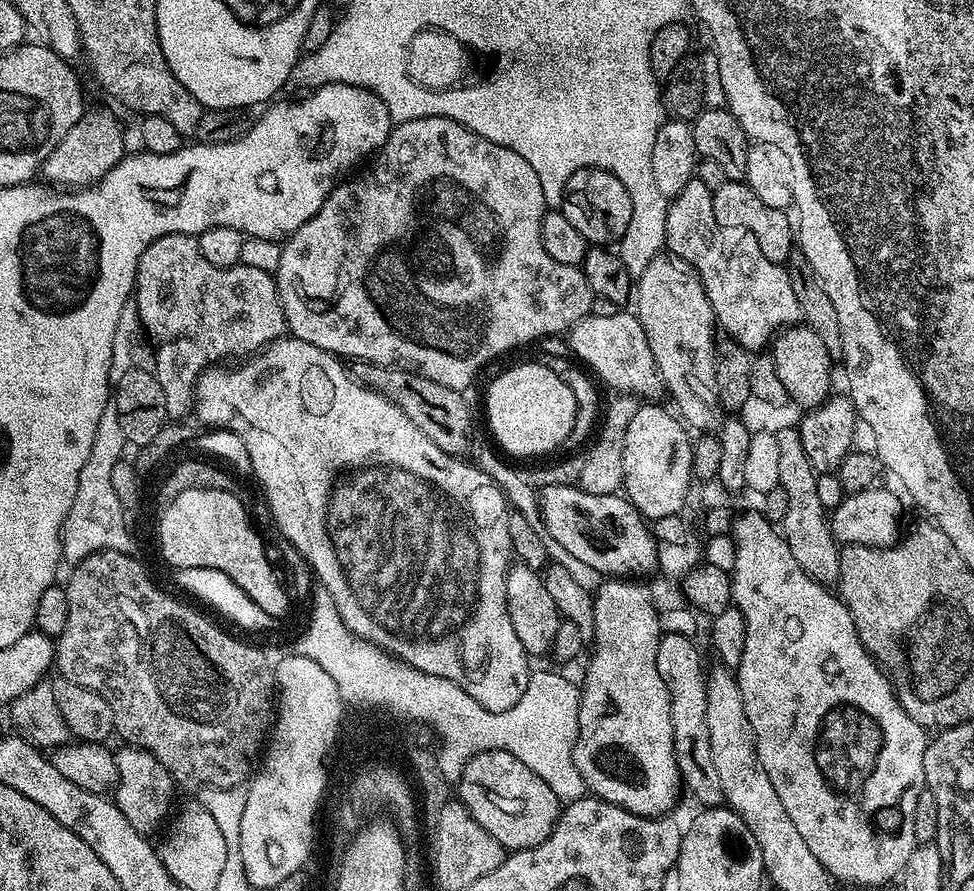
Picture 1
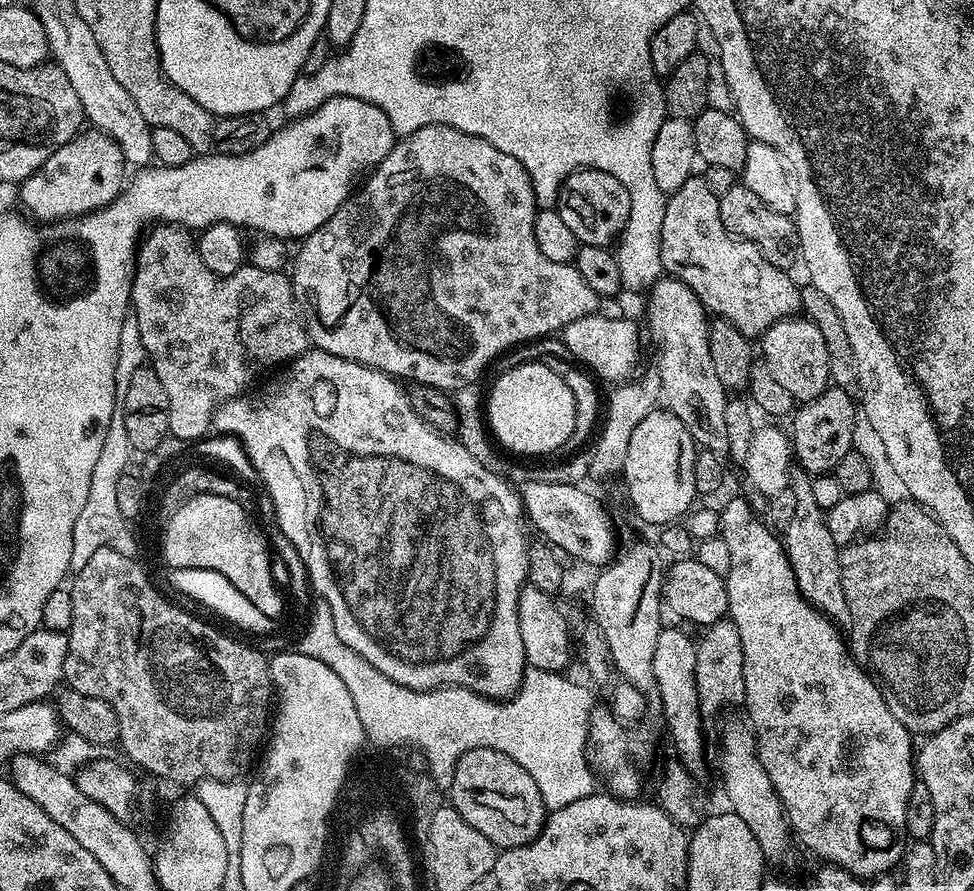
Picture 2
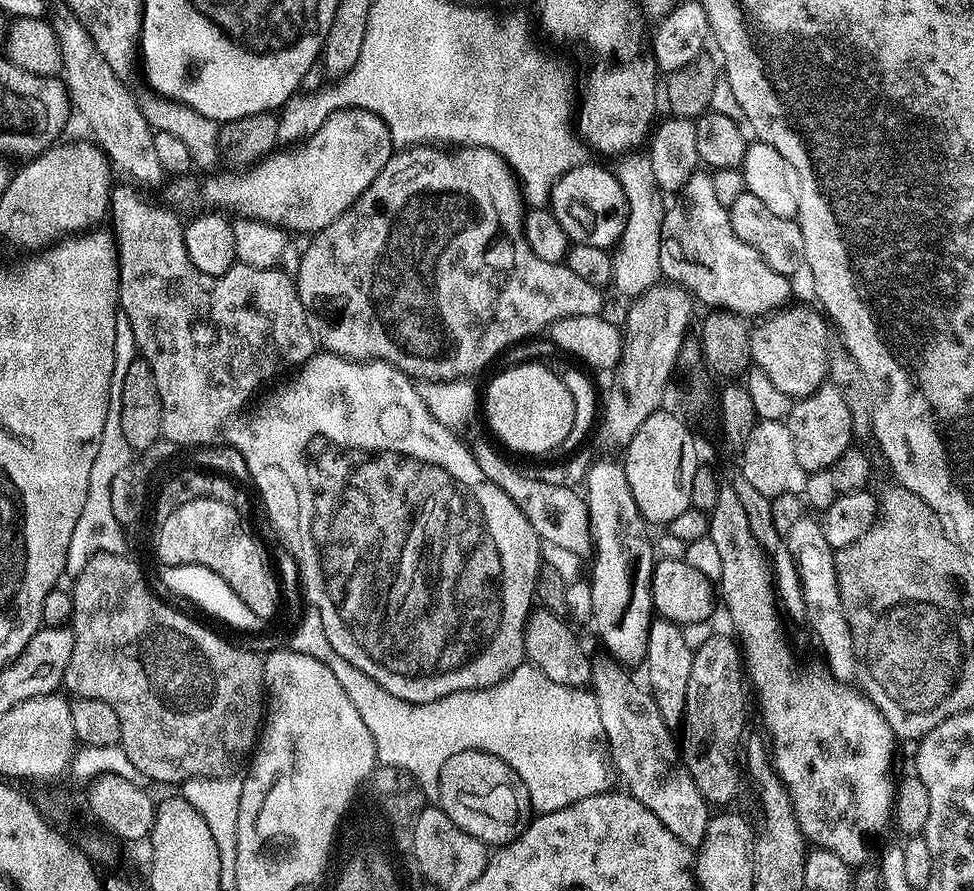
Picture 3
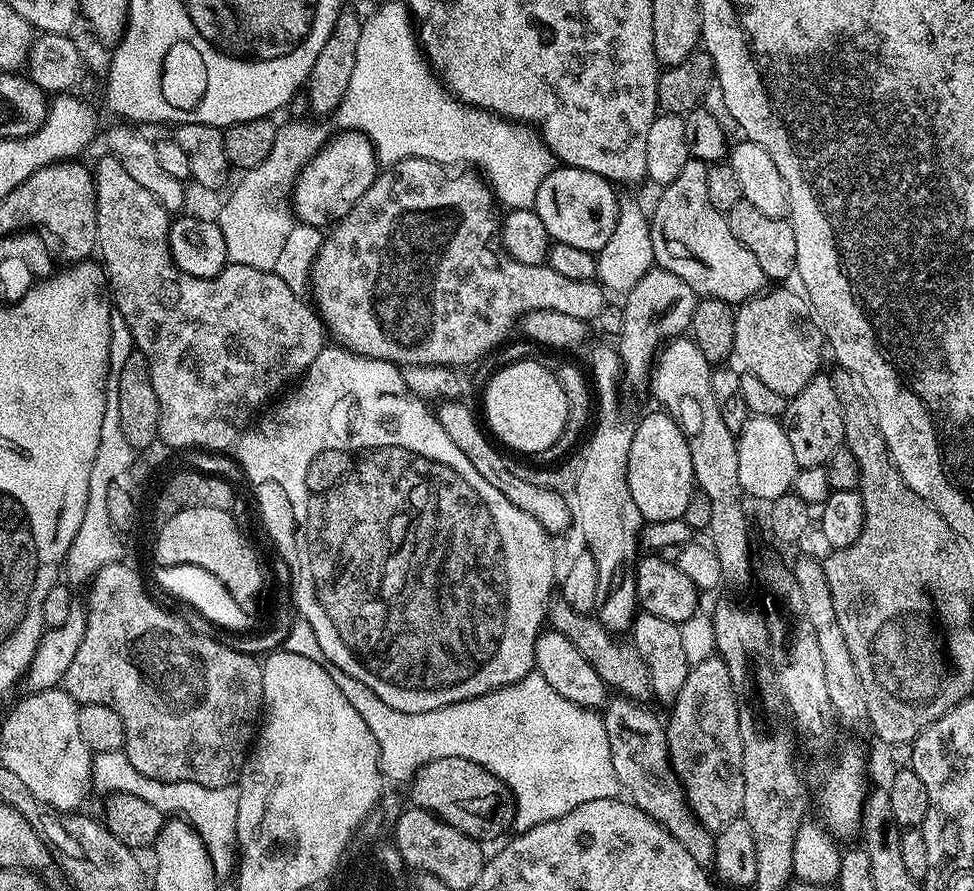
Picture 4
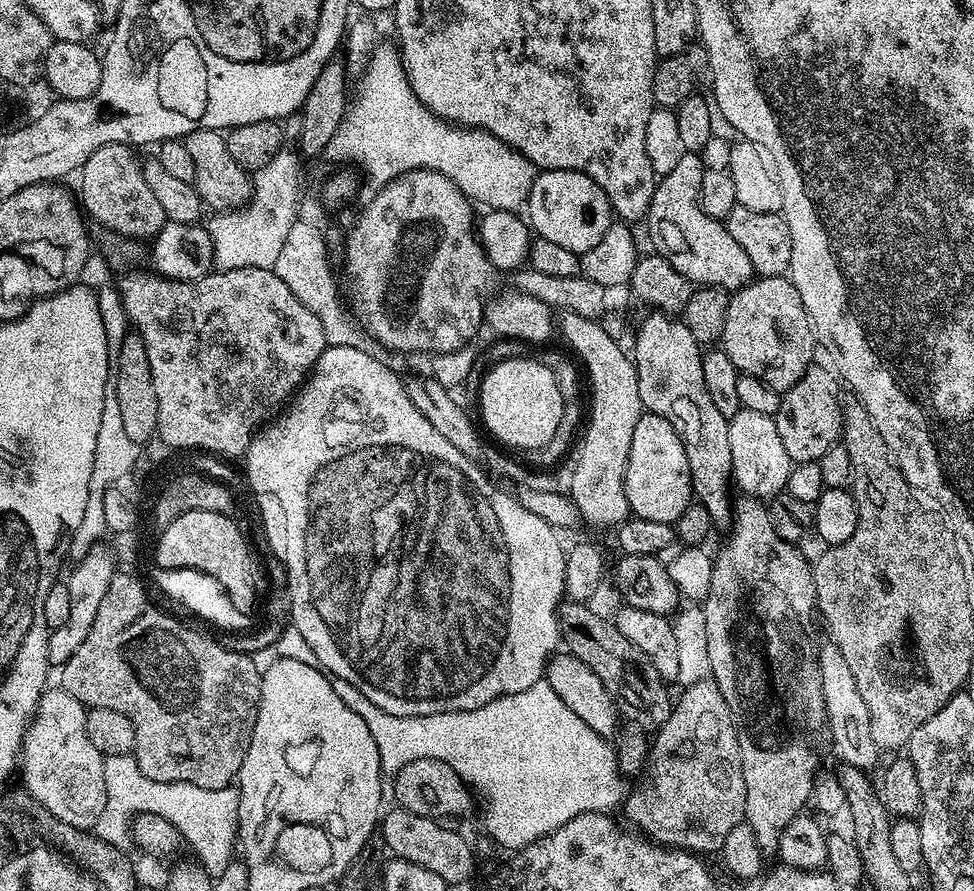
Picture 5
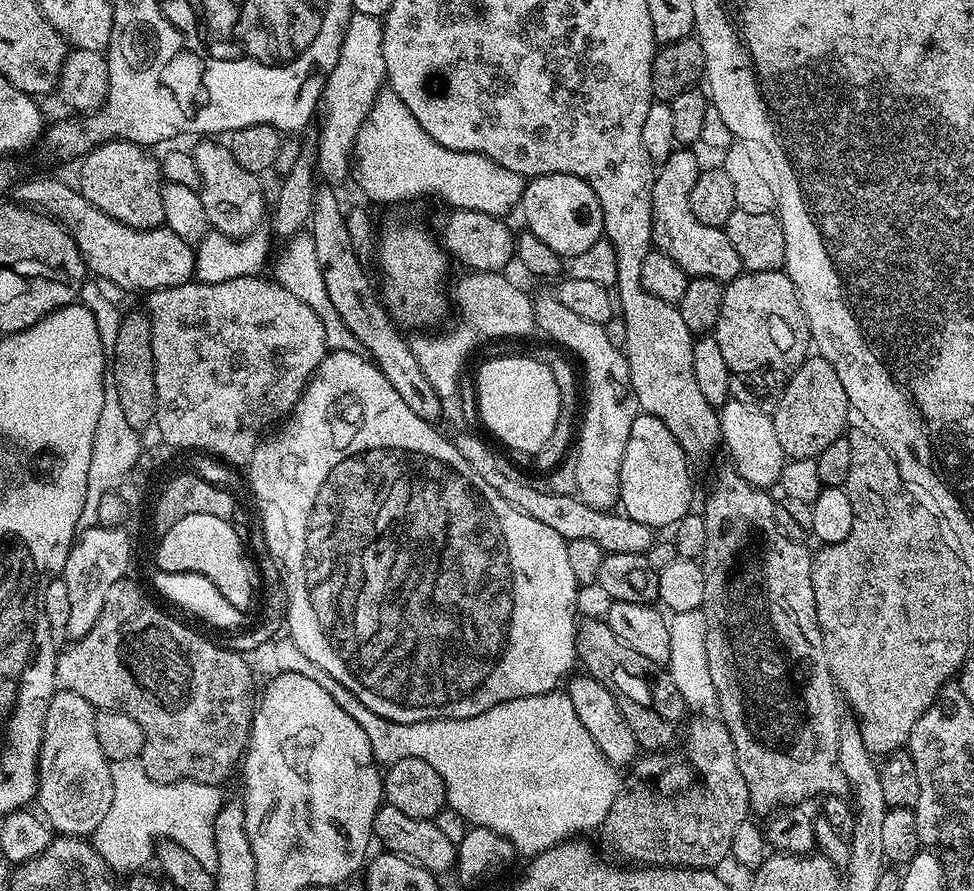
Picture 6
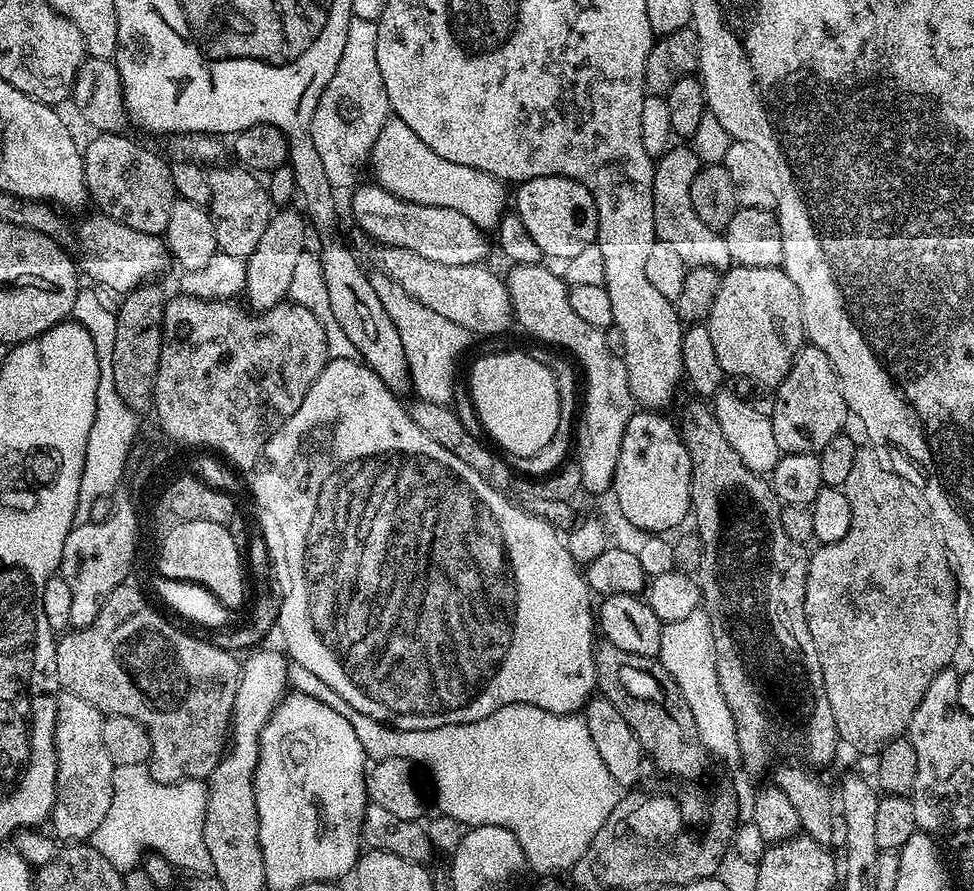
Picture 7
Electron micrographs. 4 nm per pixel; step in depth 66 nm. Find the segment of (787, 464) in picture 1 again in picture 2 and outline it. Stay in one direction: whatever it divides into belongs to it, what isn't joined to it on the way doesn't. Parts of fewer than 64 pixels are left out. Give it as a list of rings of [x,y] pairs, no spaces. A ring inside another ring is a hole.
[[[793,479],[790,487],[796,495],[794,518],[790,526],[782,533],[784,553],[788,556],[790,566],[794,570],[796,589],[805,596],[813,608],[824,613],[837,626],[851,625],[850,606],[846,606],[846,594],[842,594],[840,585],[840,548],[830,538],[830,530],[826,519],[825,509],[814,502],[812,481]]]

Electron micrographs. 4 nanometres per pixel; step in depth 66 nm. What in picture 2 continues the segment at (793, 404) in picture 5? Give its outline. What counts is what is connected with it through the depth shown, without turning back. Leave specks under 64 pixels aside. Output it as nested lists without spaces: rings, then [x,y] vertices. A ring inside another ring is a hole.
[[[829,386],[825,388],[818,398],[805,400],[791,413],[792,428],[790,427],[790,439],[792,451],[797,465],[805,468],[809,477],[823,476],[835,473],[838,462],[850,451],[853,451],[856,440],[856,412],[858,416],[858,404],[852,401],[851,391],[847,387]]]

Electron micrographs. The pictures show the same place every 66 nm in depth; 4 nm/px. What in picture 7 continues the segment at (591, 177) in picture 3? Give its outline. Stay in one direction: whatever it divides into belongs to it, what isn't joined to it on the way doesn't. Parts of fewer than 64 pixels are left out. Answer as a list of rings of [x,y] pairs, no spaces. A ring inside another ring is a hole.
[[[536,176],[533,180],[525,180],[514,192],[514,210],[522,218],[522,226],[526,226],[526,234],[538,242],[545,257],[567,262],[579,254],[586,246],[596,243],[596,227],[598,214],[594,206],[594,198],[586,186],[569,176]]]

